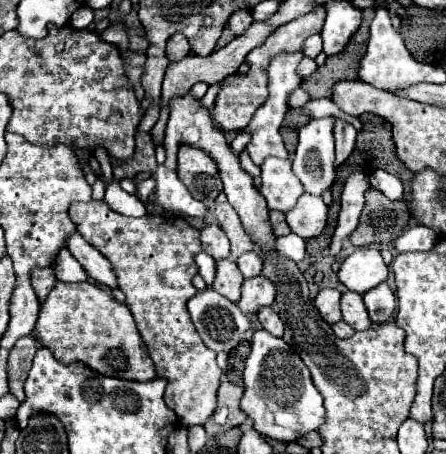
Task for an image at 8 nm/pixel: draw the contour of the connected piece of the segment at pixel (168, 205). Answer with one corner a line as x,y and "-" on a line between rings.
157,165
151,177
155,179
155,199
151,201
153,205
159,205
173,215
205,219
207,215
205,203
193,199
191,193
185,191
187,187
181,183
177,171
167,169
165,165

